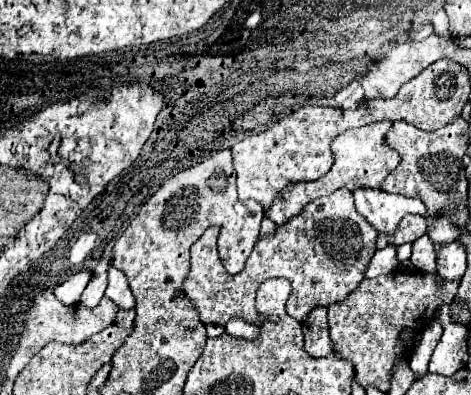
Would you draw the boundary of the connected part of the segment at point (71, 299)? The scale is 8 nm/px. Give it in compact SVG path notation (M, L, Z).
M78 272L78 274L74 274L72 278L68 278L64 284L60 284L60 286L54 290L56 298L58 298L60 302L68 304L68 306L78 304L80 294L82 294L82 290L86 288L90 276L92 276L90 272Z

